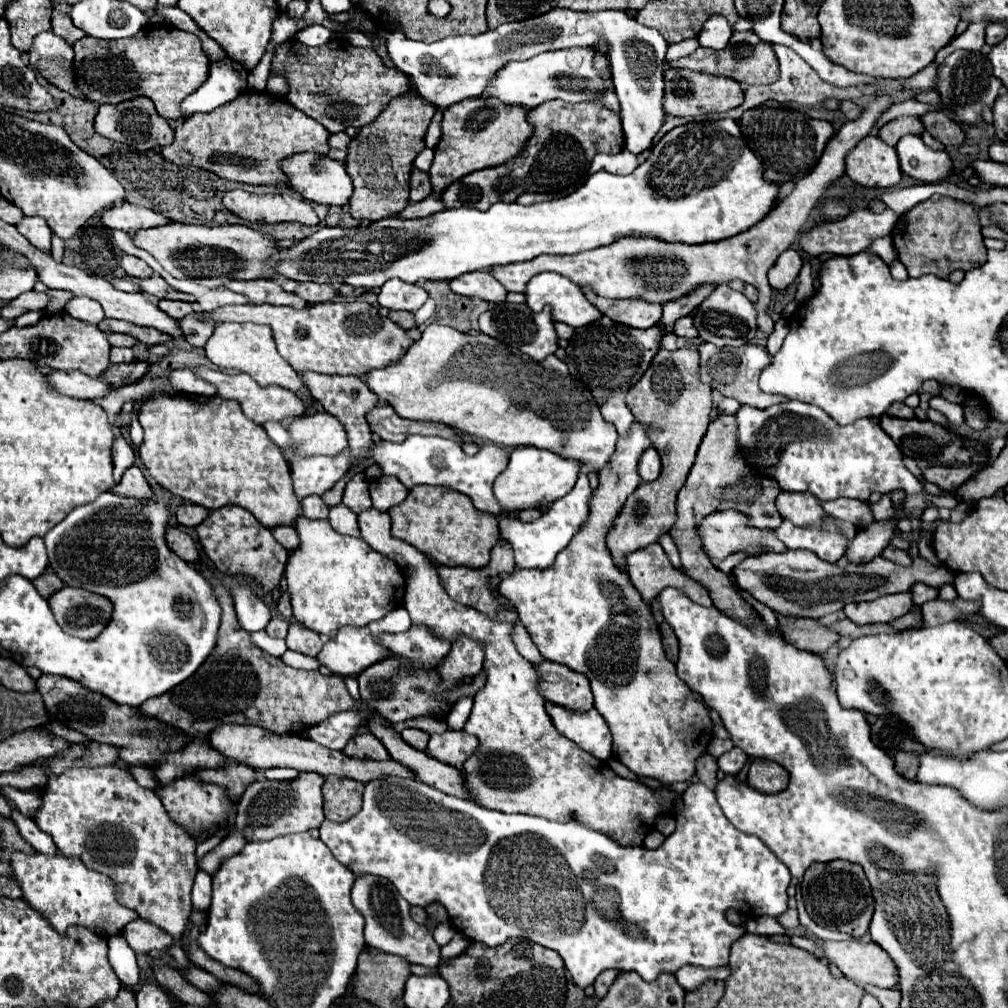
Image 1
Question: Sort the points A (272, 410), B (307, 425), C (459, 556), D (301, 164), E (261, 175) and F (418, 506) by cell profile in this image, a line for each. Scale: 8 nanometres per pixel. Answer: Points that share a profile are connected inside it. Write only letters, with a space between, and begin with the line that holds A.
A
B
C F
D
E

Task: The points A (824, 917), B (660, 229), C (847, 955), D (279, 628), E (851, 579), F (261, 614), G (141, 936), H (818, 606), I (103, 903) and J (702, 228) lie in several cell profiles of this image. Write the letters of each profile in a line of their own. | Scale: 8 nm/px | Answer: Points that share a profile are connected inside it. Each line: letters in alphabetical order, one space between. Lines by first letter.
A
B J
C
D
E H
F
G
I

